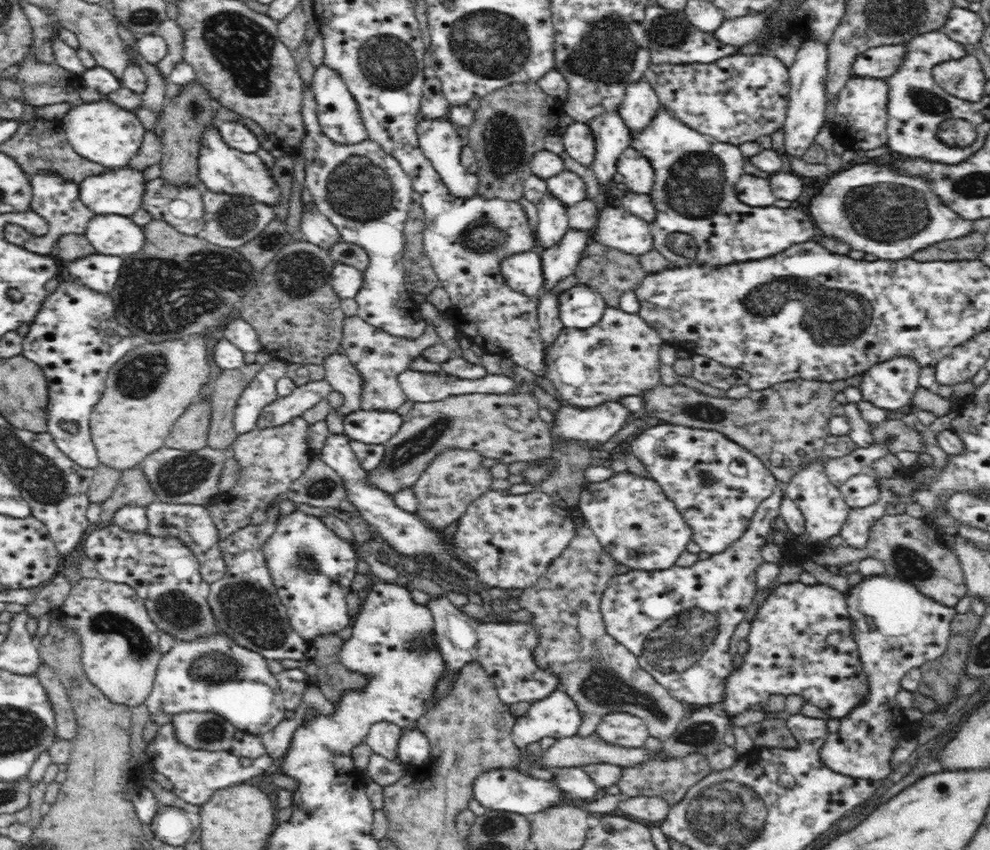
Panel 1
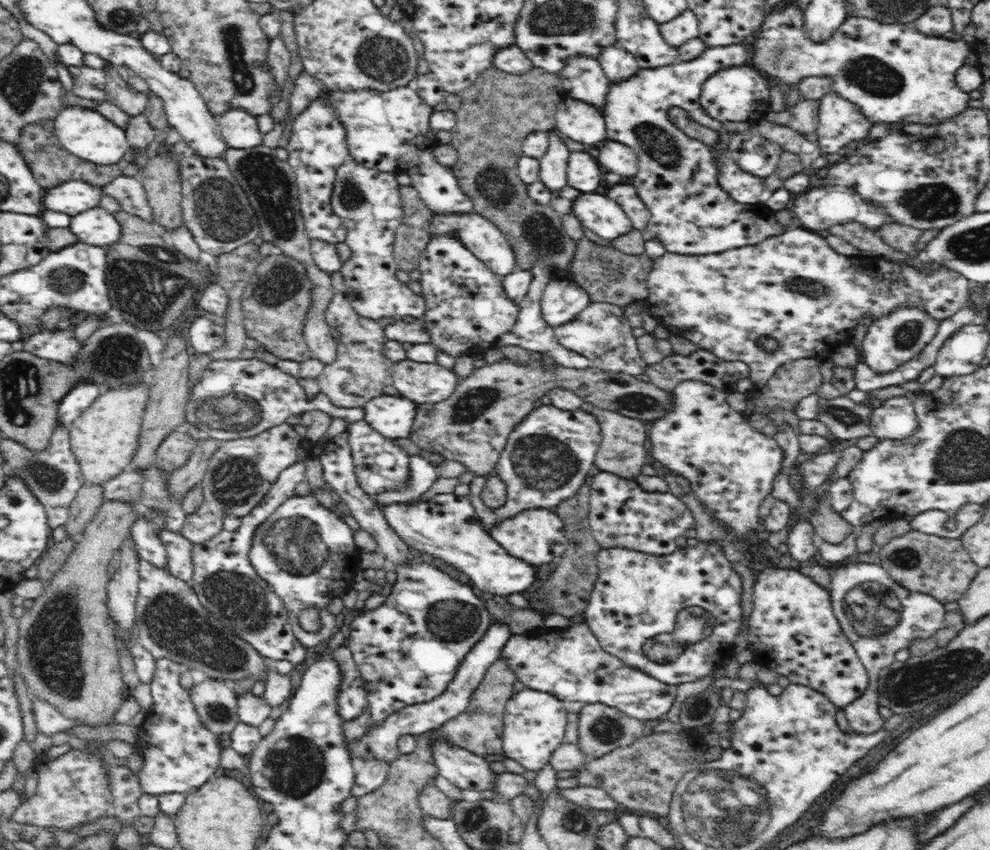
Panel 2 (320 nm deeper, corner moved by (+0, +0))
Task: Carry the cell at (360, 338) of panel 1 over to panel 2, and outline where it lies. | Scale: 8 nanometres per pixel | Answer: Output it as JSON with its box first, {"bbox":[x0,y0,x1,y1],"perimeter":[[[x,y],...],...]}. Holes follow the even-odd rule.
{"bbox":[315,292,395,408],"perimeter":[[[336,292],[332,298],[325,319],[331,328],[340,333],[340,338],[337,341],[336,358],[326,364],[315,379],[320,390],[332,401],[332,405],[340,408],[363,407],[372,398],[382,396],[384,386],[393,384],[395,362],[384,357],[382,353],[382,342],[387,340],[384,336],[384,326],[393,320],[385,318],[376,321],[358,315],[340,292]]]}

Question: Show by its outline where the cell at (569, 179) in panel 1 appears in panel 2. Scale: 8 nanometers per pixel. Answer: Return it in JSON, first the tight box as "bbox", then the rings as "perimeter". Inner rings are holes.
{"bbox":[567,151,604,193],"perimeter":[[[572,151],[567,165],[567,184],[580,193],[596,193],[601,185],[604,169],[586,151]]]}

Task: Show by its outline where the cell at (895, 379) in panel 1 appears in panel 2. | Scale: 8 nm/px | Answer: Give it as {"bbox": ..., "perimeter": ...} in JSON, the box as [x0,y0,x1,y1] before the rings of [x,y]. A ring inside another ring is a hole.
{"bbox":[862,308,941,376],"perimeter":[[[898,308],[896,312],[890,312],[888,316],[874,319],[867,328],[862,340],[862,355],[864,362],[879,376],[890,373],[911,358],[920,354],[927,344],[936,336],[941,321],[928,316],[926,312],[918,308]]]}

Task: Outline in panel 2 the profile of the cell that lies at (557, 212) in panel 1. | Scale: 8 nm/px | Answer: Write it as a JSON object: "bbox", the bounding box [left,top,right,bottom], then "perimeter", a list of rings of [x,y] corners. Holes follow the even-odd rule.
{"bbox":[539,127,572,196],"perimeter":[[[553,127],[545,132],[549,138],[549,149],[539,159],[539,178],[556,196],[564,186],[567,186],[567,165],[572,151],[566,147],[557,128]]]}

